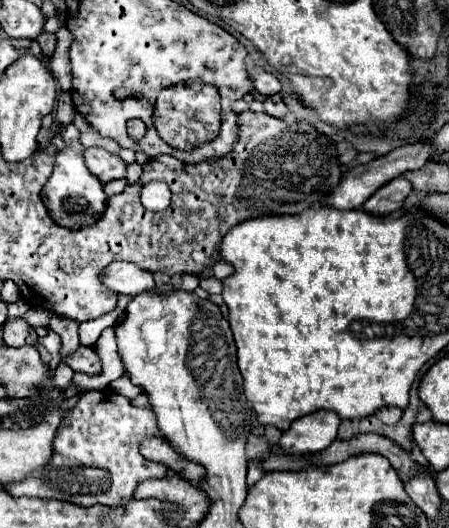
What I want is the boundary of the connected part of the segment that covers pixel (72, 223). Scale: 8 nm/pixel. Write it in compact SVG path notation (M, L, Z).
M68 125L62 131L62 139L68 143L68 147L64 151L60 151L56 155L54 161L54 171L48 177L46 185L42 187L42 201L48 207L50 217L66 229L82 229L86 225L94 225L104 209L106 209L106 195L102 189L102 183L86 169L84 165L84 157L82 157L82 145L78 141L78 129L74 125Z

